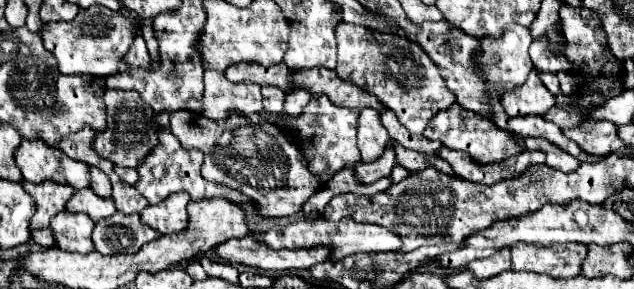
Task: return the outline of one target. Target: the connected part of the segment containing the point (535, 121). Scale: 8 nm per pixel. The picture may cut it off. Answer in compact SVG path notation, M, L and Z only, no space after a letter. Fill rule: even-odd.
M492 103L492 109L494 109L492 119L502 129L514 131L514 133L524 135L524 137L542 137L542 139L550 141L552 145L560 147L562 151L566 151L568 155L580 159L582 163L596 163L596 161L600 161L594 155L584 155L584 151L580 151L580 147L576 147L576 143L572 143L572 139L568 139L568 137L564 137L560 133L560 127L556 127L552 121L546 121L544 117L536 117L536 115L508 117L500 103Z

